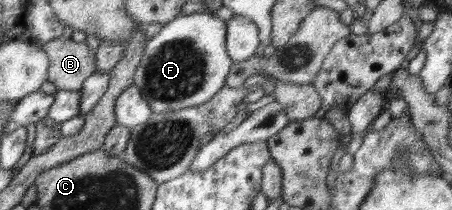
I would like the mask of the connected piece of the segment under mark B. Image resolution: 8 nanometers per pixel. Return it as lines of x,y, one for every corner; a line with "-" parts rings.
57,38
43,45
50,55
50,78
57,89
79,91
87,78
95,74
96,53
85,42

